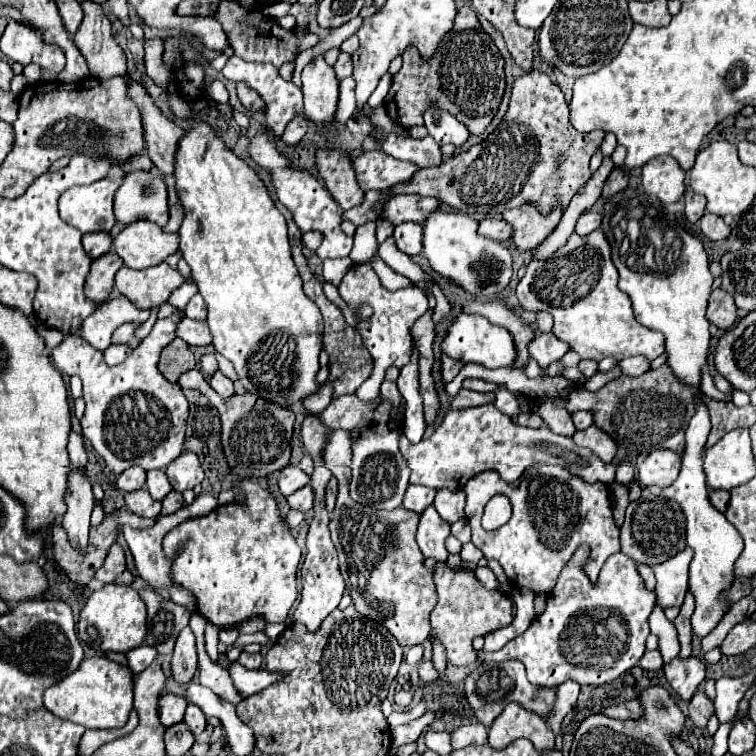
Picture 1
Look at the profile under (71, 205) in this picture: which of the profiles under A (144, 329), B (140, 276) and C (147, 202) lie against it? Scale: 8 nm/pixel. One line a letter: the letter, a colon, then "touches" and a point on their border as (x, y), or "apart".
A: apart
B: apart
C: touches (112, 204)

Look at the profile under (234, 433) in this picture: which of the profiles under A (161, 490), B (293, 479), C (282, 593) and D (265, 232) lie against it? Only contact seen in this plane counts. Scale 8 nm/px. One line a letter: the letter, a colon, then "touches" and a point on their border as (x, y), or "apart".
A: apart
B: touches (283, 467)
C: touches (249, 478)
D: touches (266, 398)

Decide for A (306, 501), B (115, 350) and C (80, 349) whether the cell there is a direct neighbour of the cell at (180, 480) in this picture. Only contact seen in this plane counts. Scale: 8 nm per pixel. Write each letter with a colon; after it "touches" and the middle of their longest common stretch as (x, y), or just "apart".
A: apart
B: apart
C: touches (174, 459)

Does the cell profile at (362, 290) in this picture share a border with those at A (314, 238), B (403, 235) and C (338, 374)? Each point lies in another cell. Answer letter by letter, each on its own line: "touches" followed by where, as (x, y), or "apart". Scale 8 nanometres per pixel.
A: apart
B: apart
C: touches (369, 353)

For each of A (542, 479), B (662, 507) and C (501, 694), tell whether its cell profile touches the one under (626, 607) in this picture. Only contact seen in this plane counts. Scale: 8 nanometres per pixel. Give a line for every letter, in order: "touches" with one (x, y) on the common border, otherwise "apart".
A: touches (602, 567)
B: touches (629, 557)
C: touches (524, 668)

